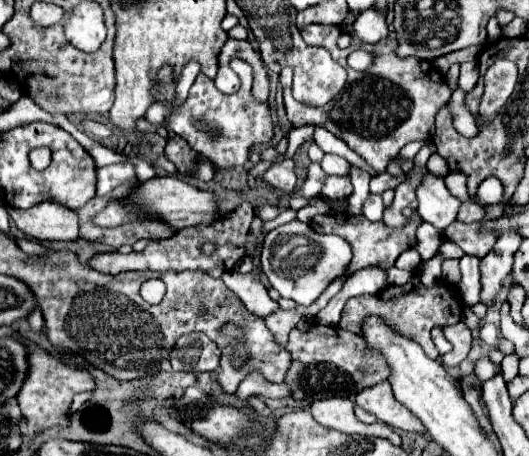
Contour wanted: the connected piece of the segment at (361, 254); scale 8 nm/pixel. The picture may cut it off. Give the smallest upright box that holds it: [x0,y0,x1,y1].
[310,214,420,274]

